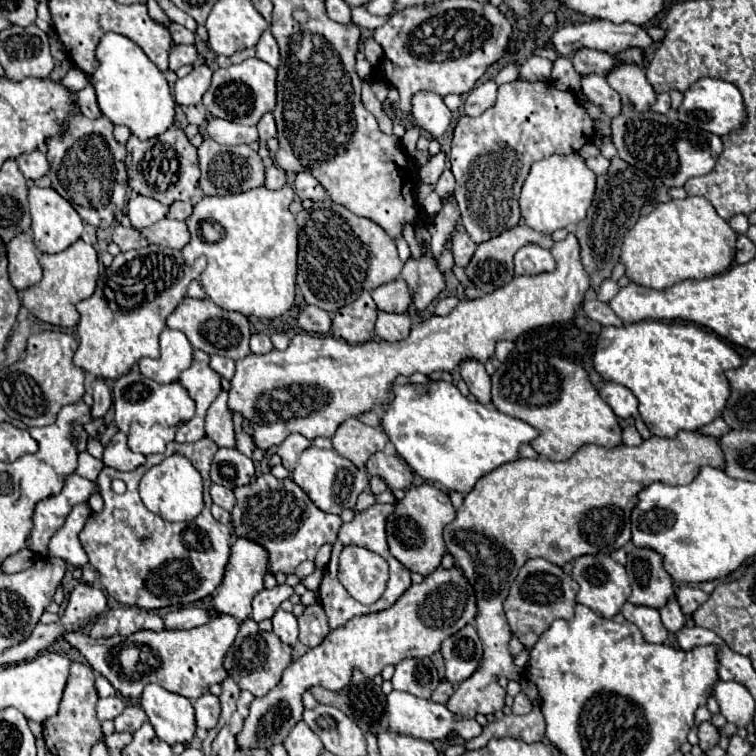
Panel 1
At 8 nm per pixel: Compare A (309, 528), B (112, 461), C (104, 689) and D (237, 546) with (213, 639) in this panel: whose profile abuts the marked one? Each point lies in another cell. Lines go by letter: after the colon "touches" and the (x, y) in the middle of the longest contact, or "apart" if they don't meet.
A: apart
B: apart
C: touches (108, 681)
D: touches (227, 615)

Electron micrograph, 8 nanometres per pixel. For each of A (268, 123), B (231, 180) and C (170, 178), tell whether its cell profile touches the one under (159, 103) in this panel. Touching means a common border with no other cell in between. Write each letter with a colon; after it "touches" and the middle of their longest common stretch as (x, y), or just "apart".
A: apart
B: apart
C: touches (152, 137)

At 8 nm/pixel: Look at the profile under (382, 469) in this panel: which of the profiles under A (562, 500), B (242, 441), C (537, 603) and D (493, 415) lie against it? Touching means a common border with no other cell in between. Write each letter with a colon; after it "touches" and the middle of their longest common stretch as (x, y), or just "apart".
A: apart
B: apart
C: apart
D: touches (404, 461)

